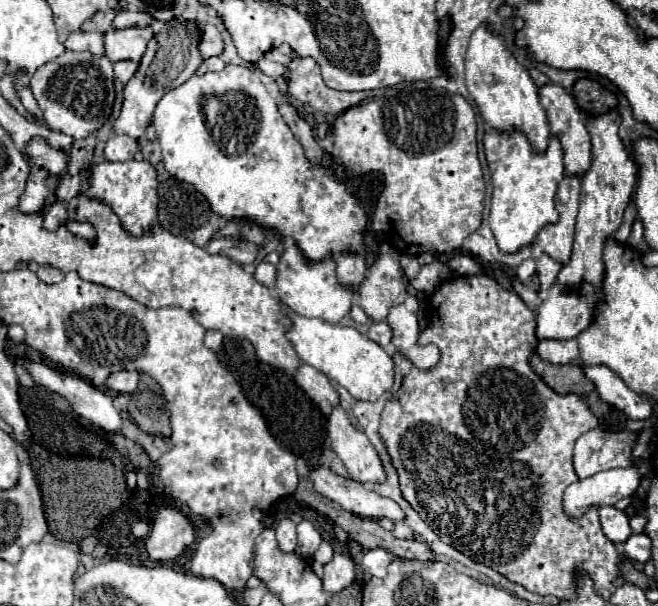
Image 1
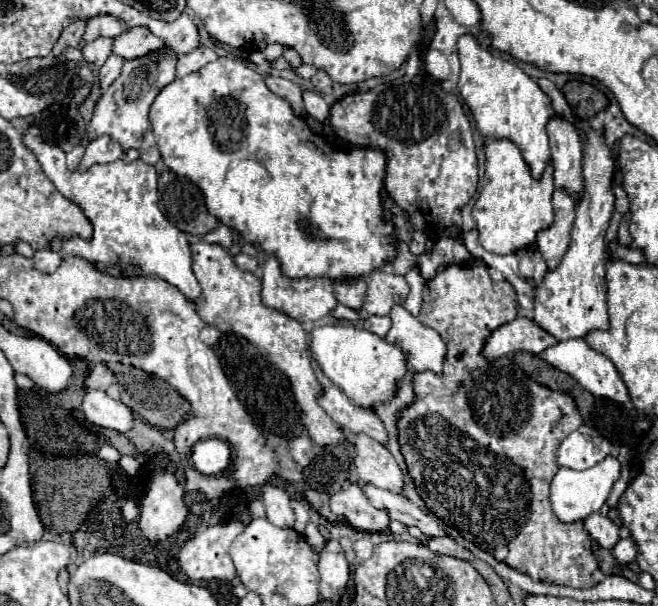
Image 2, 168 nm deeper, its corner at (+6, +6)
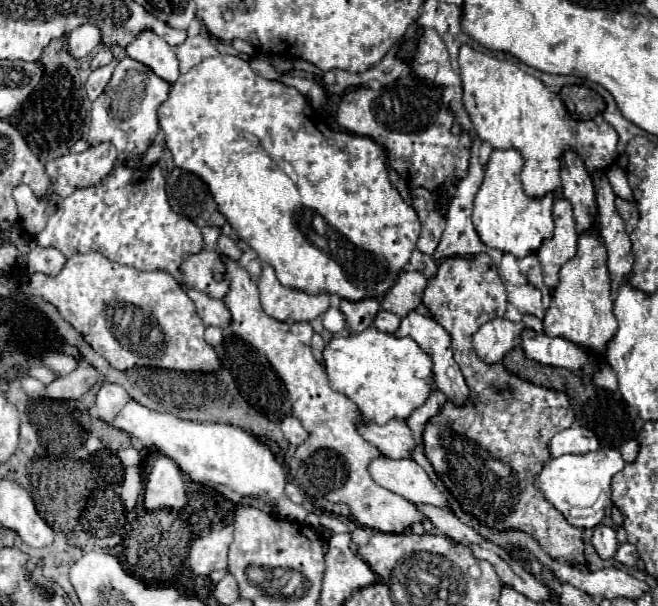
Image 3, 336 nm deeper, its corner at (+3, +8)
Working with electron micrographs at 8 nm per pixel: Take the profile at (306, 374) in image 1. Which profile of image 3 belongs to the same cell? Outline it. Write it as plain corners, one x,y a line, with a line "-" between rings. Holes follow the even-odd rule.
392,419
386,425
378,425
374,421
364,421
364,423
358,423
358,433
368,443
372,443
380,453
384,453
392,459
410,457
410,453
414,449
414,439
410,435
410,429
400,419

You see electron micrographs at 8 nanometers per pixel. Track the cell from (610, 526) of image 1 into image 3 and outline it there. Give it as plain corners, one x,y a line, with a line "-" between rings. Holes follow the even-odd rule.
598,525
594,527
594,535
592,535
592,545
598,551
598,555
602,559
612,559
616,549
618,549
618,539
616,539
616,531
608,525

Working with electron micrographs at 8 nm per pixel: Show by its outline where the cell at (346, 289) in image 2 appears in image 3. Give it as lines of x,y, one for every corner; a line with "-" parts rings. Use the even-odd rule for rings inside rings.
366,297
360,301
340,299
340,311
346,315
350,331
360,333
372,325
374,315
380,311
380,303
376,297

